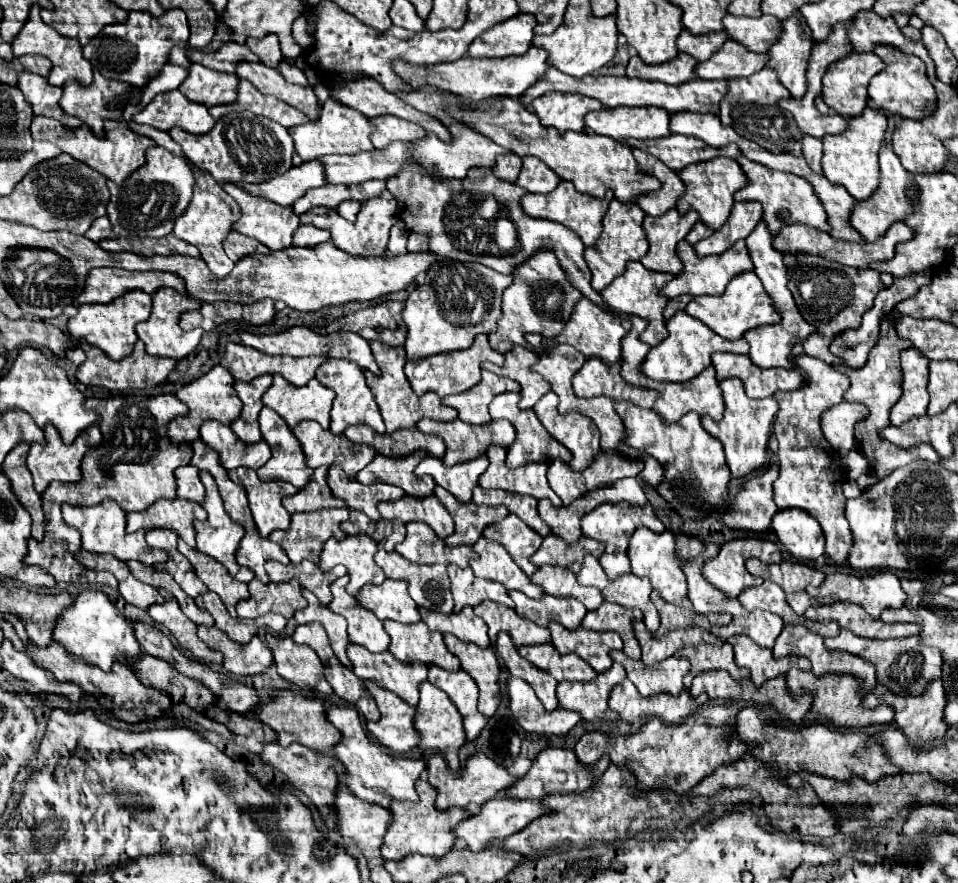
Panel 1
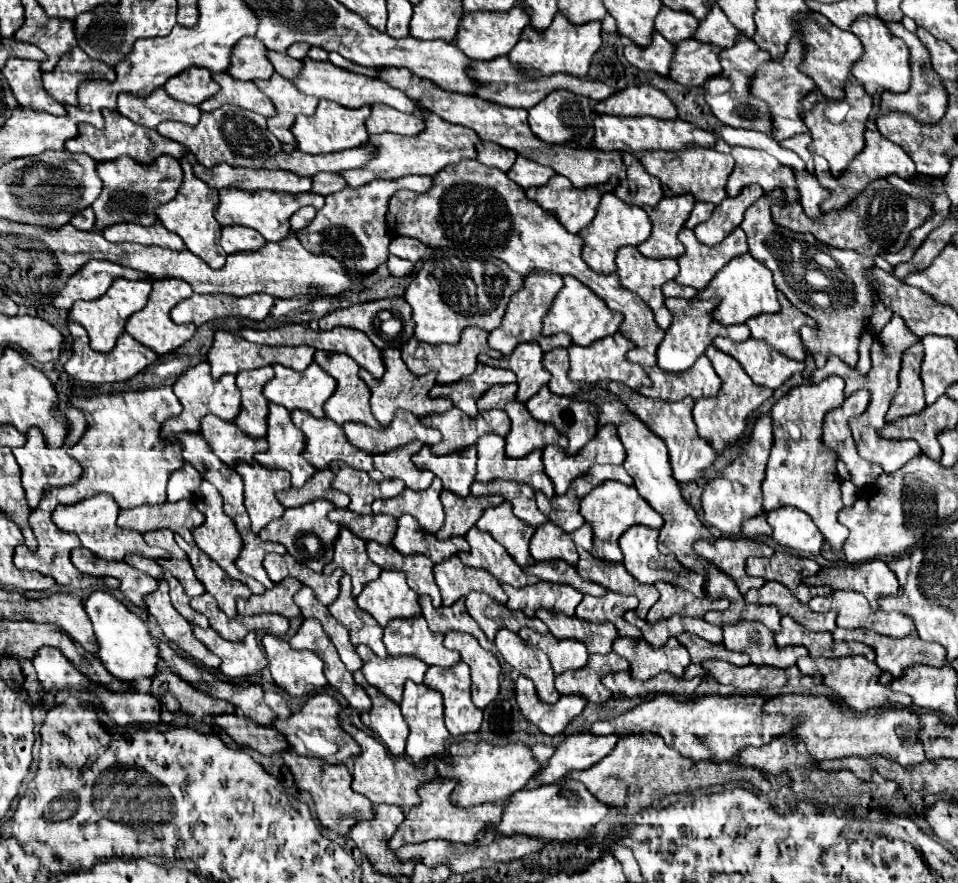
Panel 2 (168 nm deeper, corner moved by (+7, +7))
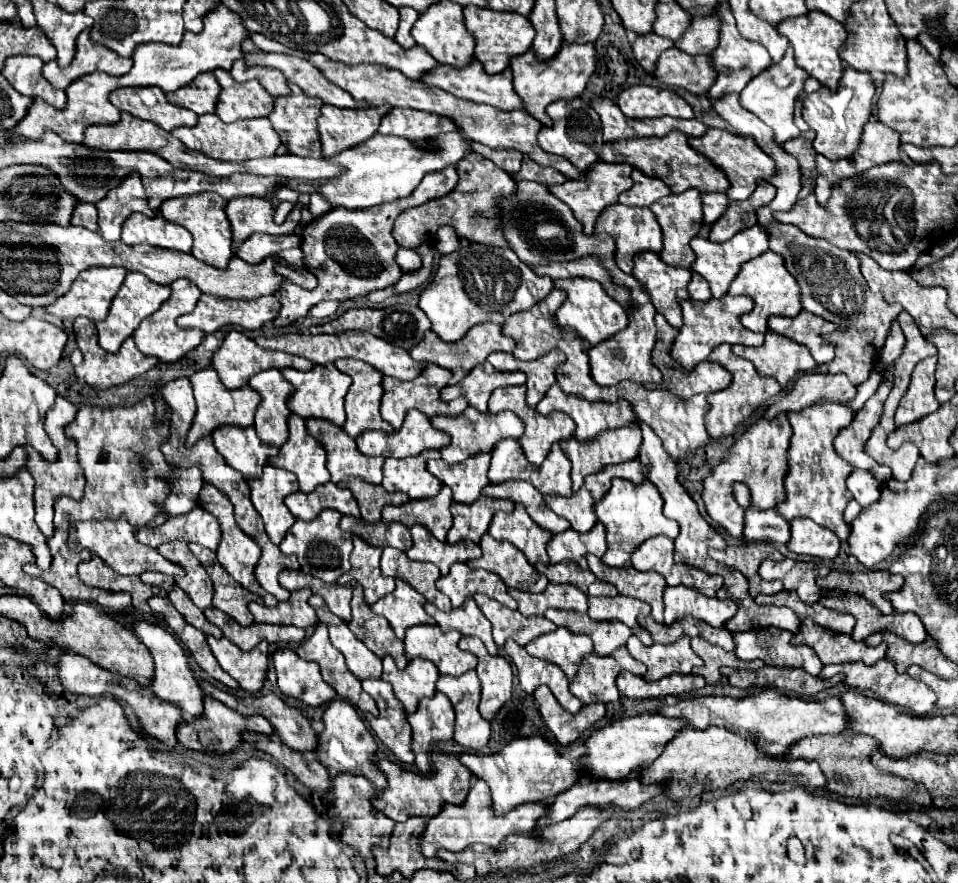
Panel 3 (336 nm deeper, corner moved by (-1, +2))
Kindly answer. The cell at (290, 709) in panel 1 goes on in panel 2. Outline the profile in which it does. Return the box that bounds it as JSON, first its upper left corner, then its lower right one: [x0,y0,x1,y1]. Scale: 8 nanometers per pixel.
[274,693,360,763]

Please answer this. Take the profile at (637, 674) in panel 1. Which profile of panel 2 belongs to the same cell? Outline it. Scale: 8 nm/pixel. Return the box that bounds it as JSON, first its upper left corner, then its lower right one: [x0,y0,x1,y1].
[612,637,690,681]

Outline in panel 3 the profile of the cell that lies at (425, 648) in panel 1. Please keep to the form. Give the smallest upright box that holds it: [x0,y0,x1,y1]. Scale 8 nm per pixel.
[406,626,476,676]

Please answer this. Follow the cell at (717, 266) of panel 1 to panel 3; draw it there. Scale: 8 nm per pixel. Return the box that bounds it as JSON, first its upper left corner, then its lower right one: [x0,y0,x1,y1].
[690,224,768,298]

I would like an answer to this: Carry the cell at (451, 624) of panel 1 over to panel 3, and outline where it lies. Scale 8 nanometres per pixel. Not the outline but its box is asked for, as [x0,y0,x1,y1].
[424,598,498,656]

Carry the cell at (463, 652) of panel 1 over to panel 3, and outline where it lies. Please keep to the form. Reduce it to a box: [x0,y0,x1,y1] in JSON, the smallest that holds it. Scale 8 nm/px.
[460,636,512,722]

